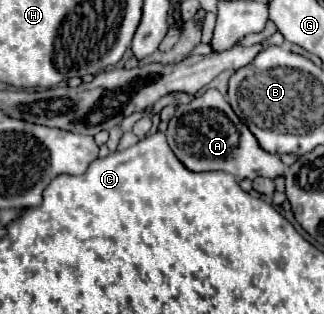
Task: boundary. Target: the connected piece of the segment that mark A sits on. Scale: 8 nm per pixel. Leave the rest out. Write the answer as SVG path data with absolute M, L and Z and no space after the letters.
M209 89L185 105L177 105L165 135L169 147L189 171L227 171L237 181L247 177L275 179L277 175L285 173L281 159L259 147L253 133L247 129L247 125L241 123L241 119L217 89Z

